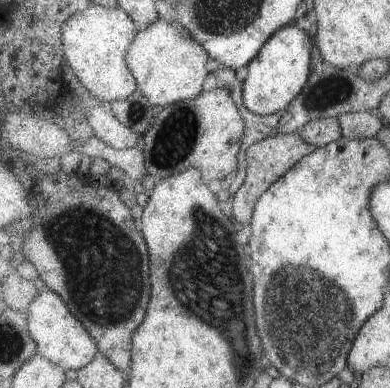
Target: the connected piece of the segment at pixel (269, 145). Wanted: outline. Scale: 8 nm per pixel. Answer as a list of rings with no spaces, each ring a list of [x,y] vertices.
[[[300,133],[277,134],[266,137],[263,141],[254,143],[247,151],[247,174],[244,182],[240,185],[238,193],[234,197],[233,217],[245,226],[251,225],[254,209],[262,195],[293,166],[296,166],[306,155],[313,153],[318,147],[307,143]]]

